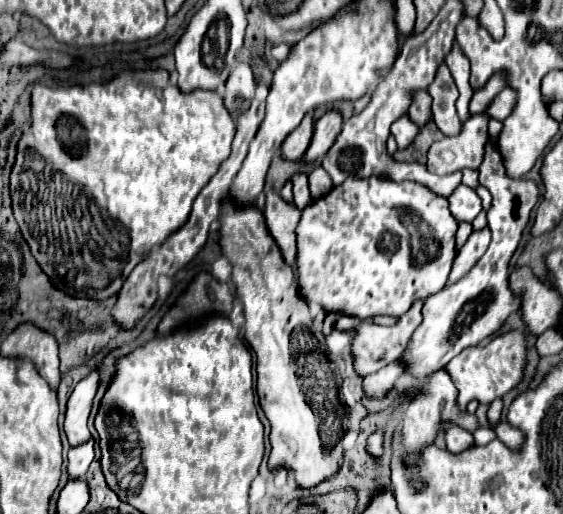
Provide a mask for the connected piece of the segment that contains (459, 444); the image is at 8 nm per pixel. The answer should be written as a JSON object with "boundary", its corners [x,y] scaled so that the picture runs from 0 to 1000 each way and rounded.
{"boundary":[[[803,827],[792,839],[792,862],[796,862],[796,877],[799,881],[821,881],[824,874],[831,874],[831,870],[842,866],[842,850],[838,850],[835,839]]]}

